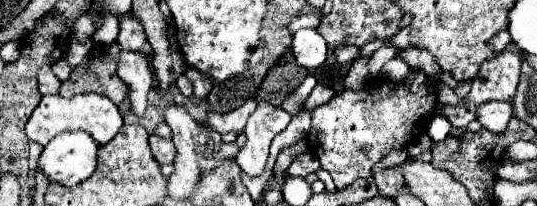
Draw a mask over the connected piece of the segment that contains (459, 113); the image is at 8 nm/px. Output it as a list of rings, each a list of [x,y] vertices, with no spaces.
[[[501,51],[497,53],[493,59],[489,61],[483,61],[481,63],[481,69],[477,73],[477,77],[473,79],[473,87],[471,87],[471,93],[467,95],[465,103],[459,105],[459,107],[451,107],[451,105],[445,105],[443,111],[445,111],[445,117],[451,121],[453,127],[465,127],[469,121],[477,119],[475,117],[475,111],[481,103],[487,103],[487,101],[507,101],[507,103],[513,103],[515,99],[515,91],[517,91],[517,85],[519,85],[519,71],[521,67],[521,57],[515,53],[515,51]]]

